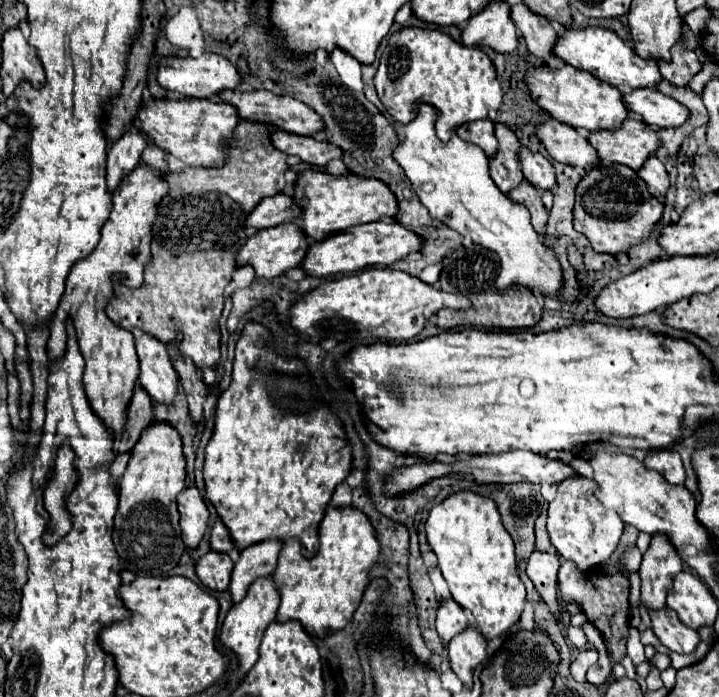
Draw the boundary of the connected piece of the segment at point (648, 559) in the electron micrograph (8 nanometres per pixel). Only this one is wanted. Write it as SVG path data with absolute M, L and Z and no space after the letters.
M652 536L638 570L642 578L642 602L648 610L664 608L672 576L680 570L682 560L674 544L666 536Z

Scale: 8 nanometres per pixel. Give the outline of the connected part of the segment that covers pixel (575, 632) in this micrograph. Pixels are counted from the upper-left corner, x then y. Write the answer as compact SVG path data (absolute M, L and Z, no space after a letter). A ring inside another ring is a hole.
M570 626L570 628L568 628L568 640L570 640L576 648L586 646L586 634L584 634L582 628L574 628L574 626Z

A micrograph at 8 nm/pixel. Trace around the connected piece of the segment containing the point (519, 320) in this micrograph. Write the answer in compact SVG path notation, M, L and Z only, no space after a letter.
M478 244L466 248L460 246L450 256L444 256L442 260L442 272L440 272L440 290L462 294L468 300L472 300L472 308L468 310L440 310L436 314L436 326L440 330L452 330L452 328L530 328L542 318L542 306L536 302L534 294L526 288L506 288L496 290L494 280L500 272L500 260L494 252L488 252L488 248L482 248Z

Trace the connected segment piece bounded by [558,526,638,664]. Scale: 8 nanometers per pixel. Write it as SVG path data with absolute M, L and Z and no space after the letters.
M626 526L624 528L624 536L620 540L620 546L616 550L616 554L610 558L610 562L606 562L604 566L608 568L608 574L596 574L596 572L580 572L572 562L562 562L560 572L558 572L558 584L560 584L560 594L564 602L578 602L582 612L588 616L588 620L594 624L594 628L604 636L606 644L612 650L612 660L614 664L618 664L624 656L626 656L626 638L628 638L628 622L630 622L630 582L628 582L628 574L624 570L618 570L618 558L620 554L628 548L634 546L638 538L638 530Z

